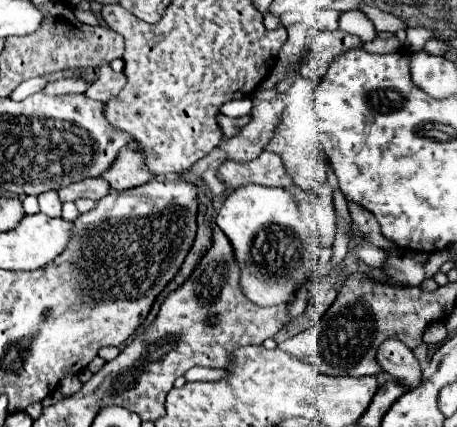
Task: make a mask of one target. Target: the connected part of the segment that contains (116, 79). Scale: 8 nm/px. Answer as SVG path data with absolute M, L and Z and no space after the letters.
M106 65L106 67L100 69L98 84L91 85L85 95L94 100L106 103L106 101L110 101L112 97L116 97L116 95L122 91L124 83L126 83L124 74L114 73L114 71L110 69L110 65Z

